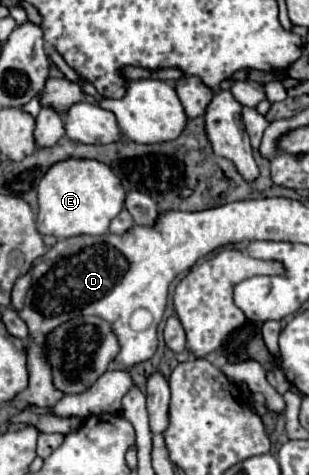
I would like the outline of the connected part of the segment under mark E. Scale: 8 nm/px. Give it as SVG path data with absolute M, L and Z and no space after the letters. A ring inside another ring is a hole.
M76 160L58 162L42 178L38 186L38 220L40 234L52 234L56 238L70 238L78 234L106 234L112 218L124 208L126 190L118 176L102 162Z

